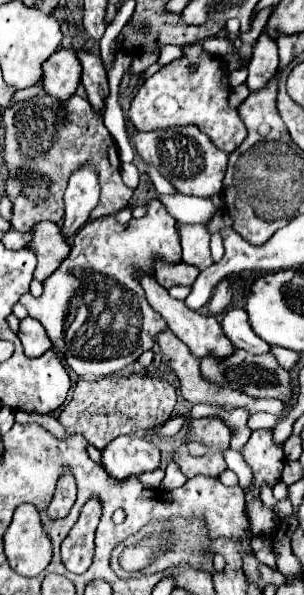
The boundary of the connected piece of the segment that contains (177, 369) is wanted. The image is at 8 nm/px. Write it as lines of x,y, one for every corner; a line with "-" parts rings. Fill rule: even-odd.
166,328
164,332
160,332
160,334
156,336
156,344
158,344
160,350
162,350
162,368
168,368
168,370
172,370
172,372
178,376
182,396
184,396
188,402
192,402
192,404
198,404
198,402
202,402
202,404
214,404
214,406
220,406
220,408
226,408
226,410
242,406
242,408
248,408
250,414
254,414
254,412
280,414
282,410
287,408
287,406
278,399
250,398
250,396
246,396
246,394
242,394
242,392
238,392
238,390
232,390
232,388
218,388
218,386
206,382
206,380
200,376
200,360
186,348
186,344
182,344
182,340
178,340
178,336
174,336
174,332
170,332
170,328

